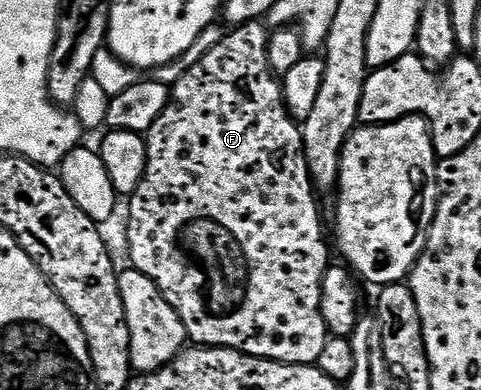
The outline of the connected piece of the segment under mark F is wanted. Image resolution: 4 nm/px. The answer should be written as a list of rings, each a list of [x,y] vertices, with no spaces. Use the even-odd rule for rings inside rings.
[[[264,21],[244,22],[241,26],[234,26],[226,33],[223,40],[219,40],[219,44],[215,44],[215,48],[211,48],[211,52],[207,52],[205,56],[194,67],[192,67],[179,81],[172,85],[170,93],[170,101],[167,108],[164,109],[159,116],[159,120],[152,125],[147,131],[145,139],[149,148],[149,158],[147,164],[147,172],[139,188],[133,195],[129,206],[129,258],[132,269],[143,272],[151,281],[157,283],[158,288],[163,292],[163,296],[169,299],[169,303],[177,309],[177,315],[183,320],[186,335],[190,339],[193,338],[198,347],[202,346],[221,346],[224,350],[238,350],[244,354],[250,354],[256,358],[266,358],[272,362],[286,362],[292,366],[311,366],[317,363],[319,356],[323,356],[323,348],[327,348],[330,340],[329,329],[323,320],[323,312],[321,311],[321,285],[323,284],[323,276],[329,270],[331,259],[329,259],[329,246],[325,243],[325,230],[321,227],[321,210],[317,207],[319,195],[313,184],[313,177],[309,171],[307,164],[307,156],[305,155],[305,137],[302,127],[296,122],[289,109],[285,104],[285,94],[283,82],[269,63],[269,40],[271,30]]]

